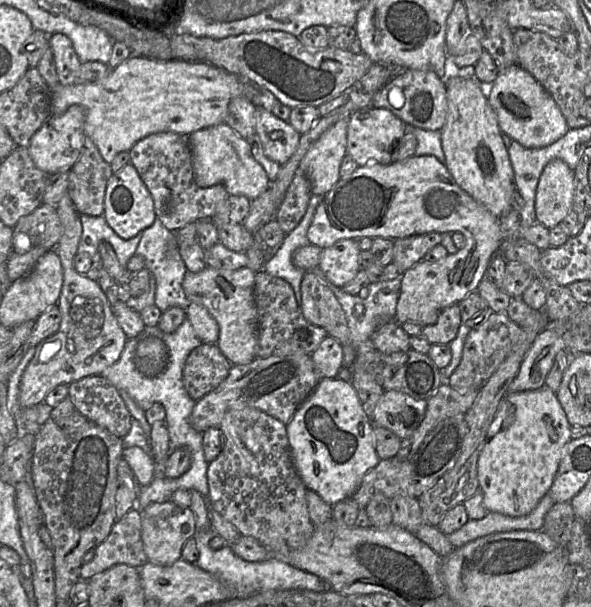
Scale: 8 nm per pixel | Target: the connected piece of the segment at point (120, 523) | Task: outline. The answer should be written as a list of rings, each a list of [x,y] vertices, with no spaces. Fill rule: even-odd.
[[[137,507],[131,508],[115,521],[108,536],[94,548],[94,557],[80,568],[80,579],[88,581],[94,575],[105,571],[116,563],[125,563],[140,568],[148,558],[141,539],[141,515]]]

